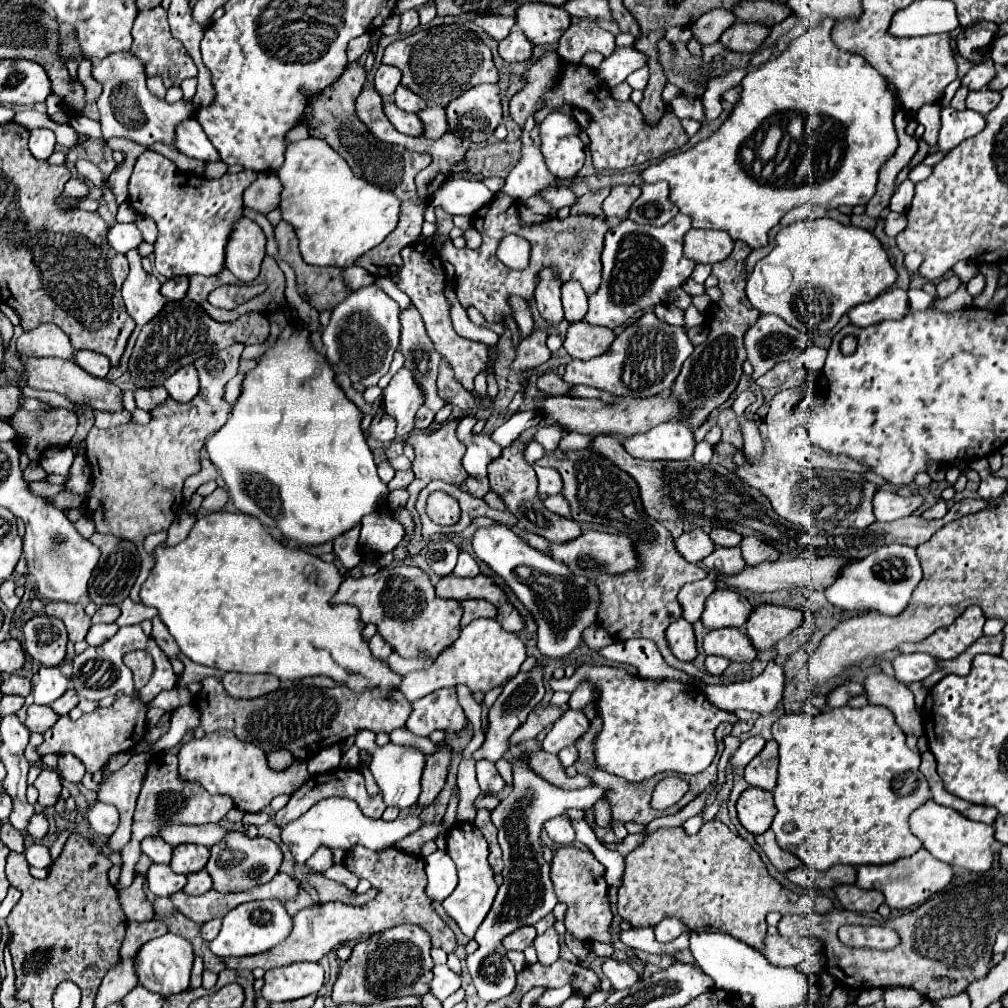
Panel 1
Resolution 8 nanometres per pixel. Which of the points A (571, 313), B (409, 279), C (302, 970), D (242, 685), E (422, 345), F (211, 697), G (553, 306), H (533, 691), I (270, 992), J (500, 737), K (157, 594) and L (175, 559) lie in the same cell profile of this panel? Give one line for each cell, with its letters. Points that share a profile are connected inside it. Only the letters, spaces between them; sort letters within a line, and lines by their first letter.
A
B
C I
D
E
F
G
H J
K L

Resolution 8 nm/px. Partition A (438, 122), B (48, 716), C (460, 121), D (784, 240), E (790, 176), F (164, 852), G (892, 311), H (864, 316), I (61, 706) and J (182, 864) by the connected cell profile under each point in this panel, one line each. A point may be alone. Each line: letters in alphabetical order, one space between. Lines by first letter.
A
B
C
D
E
F
G H
I
J

